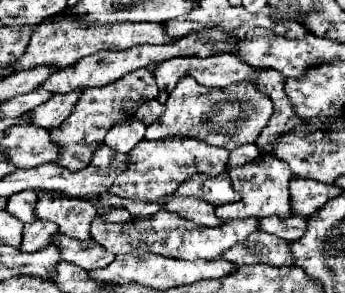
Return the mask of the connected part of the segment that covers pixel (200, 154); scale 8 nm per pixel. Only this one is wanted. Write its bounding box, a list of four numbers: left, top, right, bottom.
[110,135,228,201]

